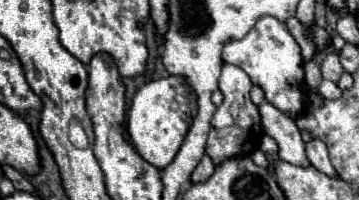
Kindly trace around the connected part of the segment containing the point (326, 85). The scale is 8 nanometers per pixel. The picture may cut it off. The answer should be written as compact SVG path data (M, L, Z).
M323 80L321 86L319 86L319 92L321 92L321 96L323 96L325 100L335 100L335 98L341 96L339 86L337 86L335 82L331 82L331 80Z

